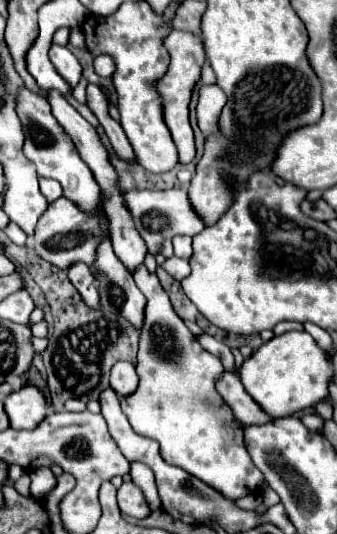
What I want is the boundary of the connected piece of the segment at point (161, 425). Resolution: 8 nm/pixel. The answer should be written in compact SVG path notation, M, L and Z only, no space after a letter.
M142 265L134 273L138 289L146 295L146 319L140 333L138 351L138 389L120 399L122 411L132 429L160 443L160 455L168 465L176 465L186 473L216 487L230 499L256 493L262 473L254 467L244 447L244 431L234 427L234 415L214 389L214 379L222 375L218 357L200 349L200 343L176 315L166 291L156 275Z

